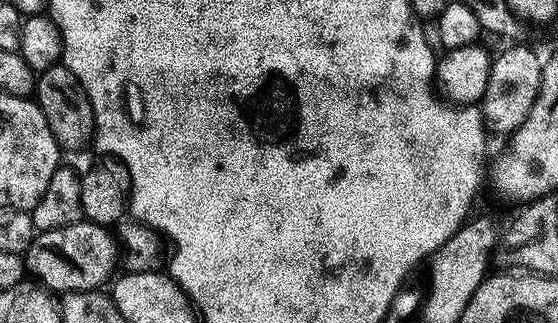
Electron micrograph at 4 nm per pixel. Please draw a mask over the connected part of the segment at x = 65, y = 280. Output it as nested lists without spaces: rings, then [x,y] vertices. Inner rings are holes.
[[[82,220],[67,228],[40,231],[23,257],[28,273],[32,277],[34,274],[35,277],[42,278],[37,280],[50,291],[96,290],[104,287],[104,282],[108,283],[114,277],[113,269],[119,266],[119,242],[106,227],[97,222]]]

